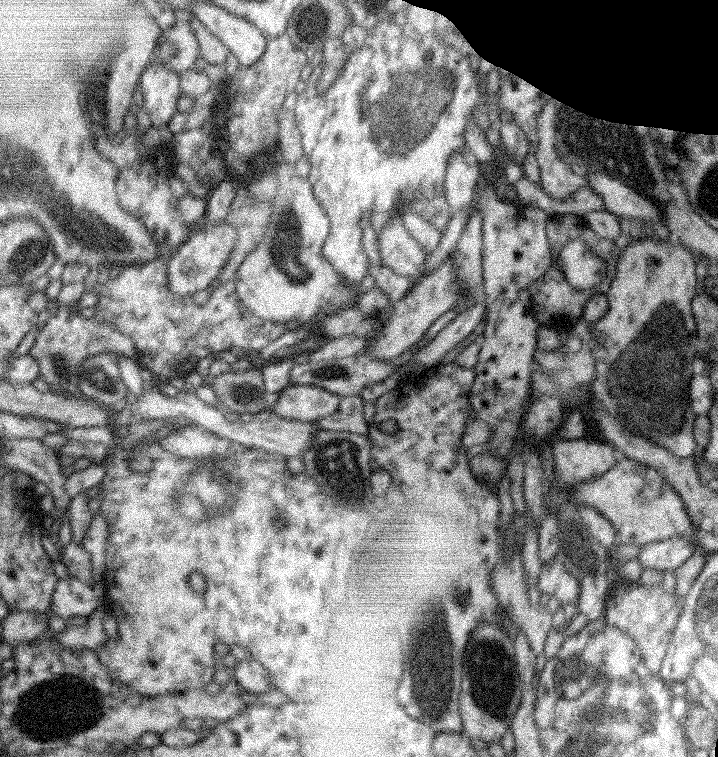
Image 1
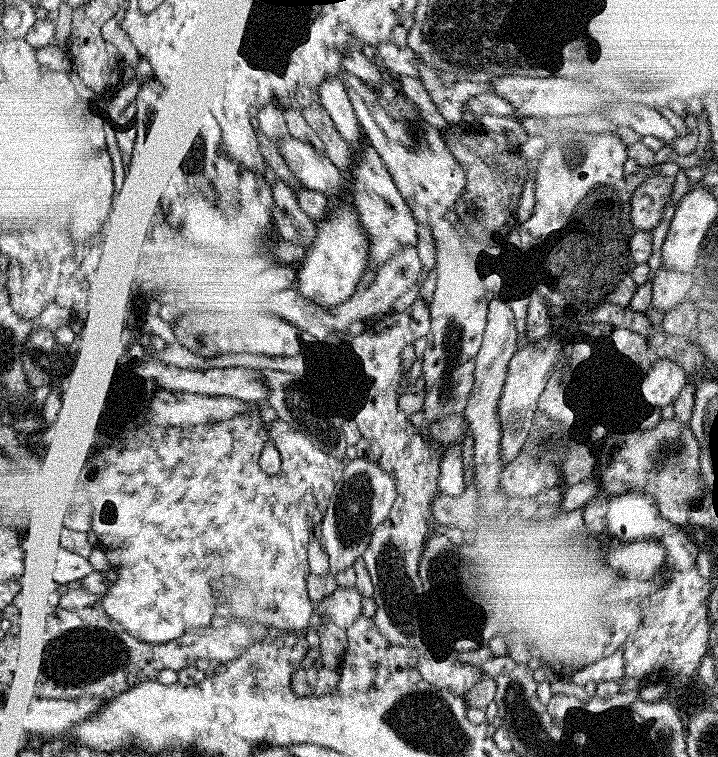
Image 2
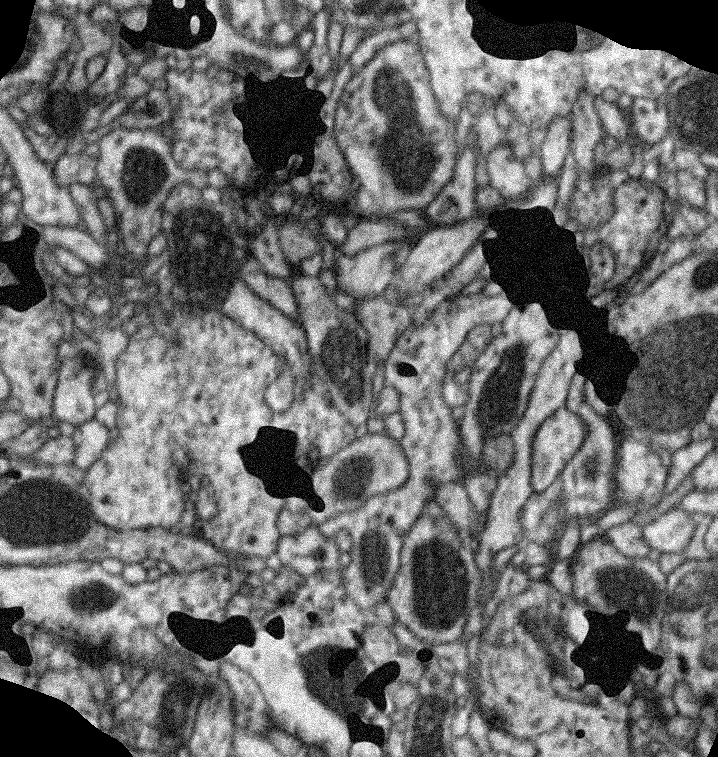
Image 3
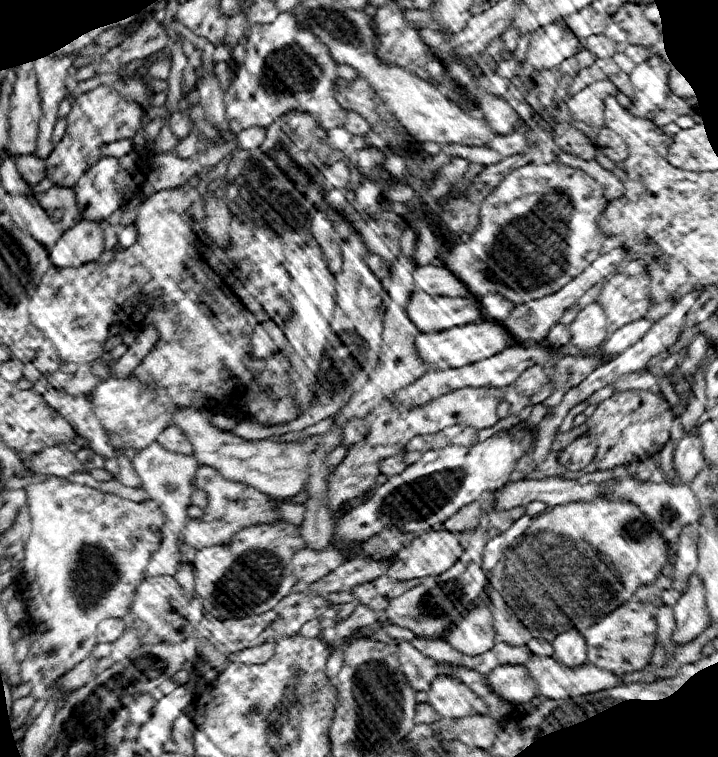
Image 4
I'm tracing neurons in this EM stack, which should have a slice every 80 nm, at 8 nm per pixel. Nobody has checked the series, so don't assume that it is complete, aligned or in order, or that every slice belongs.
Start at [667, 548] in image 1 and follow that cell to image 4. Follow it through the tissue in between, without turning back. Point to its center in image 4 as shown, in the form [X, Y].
[452, 700]

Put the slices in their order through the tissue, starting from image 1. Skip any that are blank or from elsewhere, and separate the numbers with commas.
1, 2, 3, 4

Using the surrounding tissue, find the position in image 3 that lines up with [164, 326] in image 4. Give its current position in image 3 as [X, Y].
[205, 443]

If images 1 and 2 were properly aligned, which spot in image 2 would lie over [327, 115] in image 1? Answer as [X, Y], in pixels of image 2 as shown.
[158, 25]

